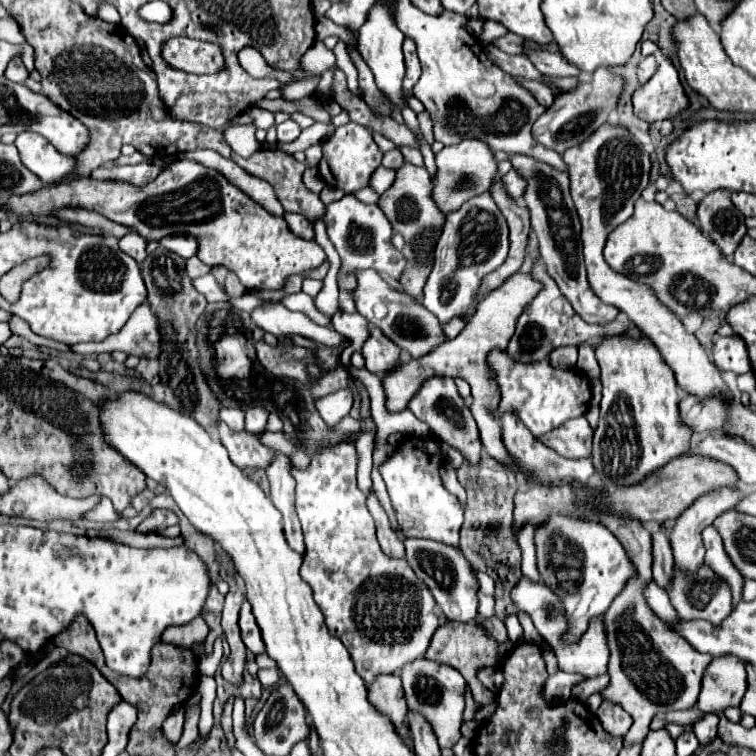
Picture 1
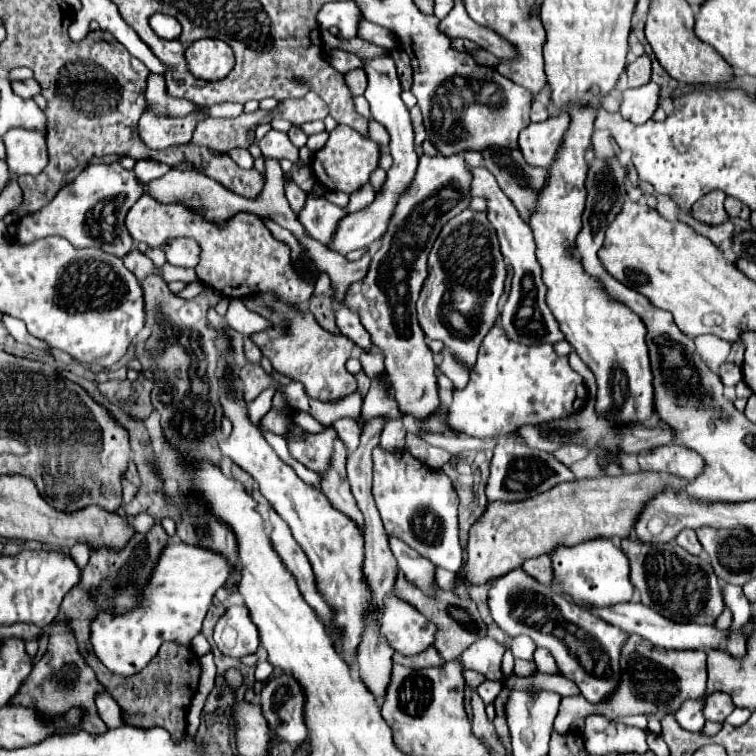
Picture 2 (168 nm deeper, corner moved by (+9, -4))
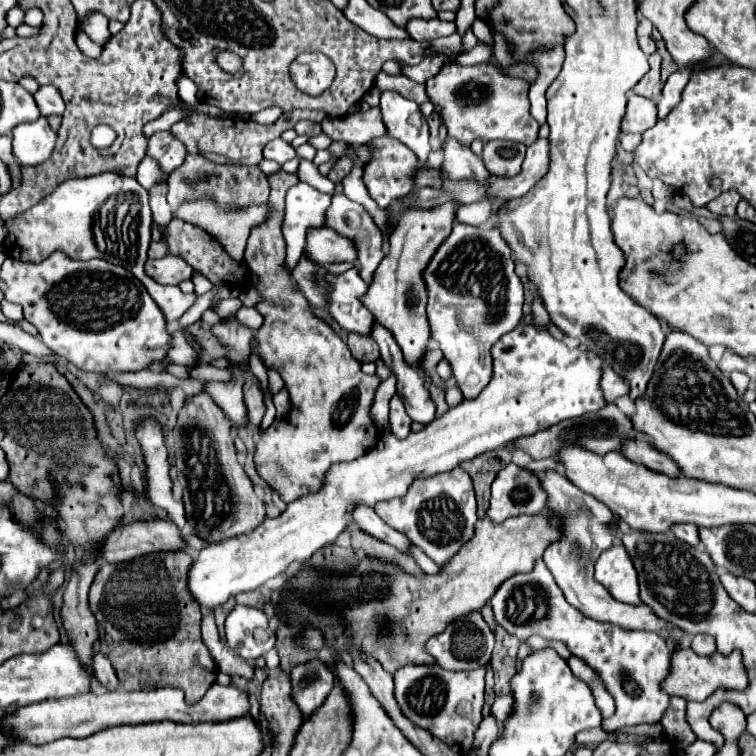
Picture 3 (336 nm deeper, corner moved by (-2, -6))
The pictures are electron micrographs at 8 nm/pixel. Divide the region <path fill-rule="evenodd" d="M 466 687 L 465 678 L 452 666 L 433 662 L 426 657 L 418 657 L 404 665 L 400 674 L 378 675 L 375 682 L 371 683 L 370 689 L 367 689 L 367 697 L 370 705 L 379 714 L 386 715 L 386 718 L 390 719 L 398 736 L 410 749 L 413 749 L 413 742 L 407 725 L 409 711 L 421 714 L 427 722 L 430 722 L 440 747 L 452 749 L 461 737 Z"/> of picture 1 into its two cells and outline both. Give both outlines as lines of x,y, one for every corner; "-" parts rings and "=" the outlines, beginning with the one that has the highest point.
418,657
404,665
399,678
405,692
407,709
421,714
430,722
440,747
452,749
461,737
462,712
465,708
464,688
467,687
465,678
452,666
433,662
426,657
=
399,674
378,675
370,689
367,689
367,697
370,705
379,714
386,715
397,730
398,736
402,738
406,746
413,749
411,734
407,725
407,700
401,684

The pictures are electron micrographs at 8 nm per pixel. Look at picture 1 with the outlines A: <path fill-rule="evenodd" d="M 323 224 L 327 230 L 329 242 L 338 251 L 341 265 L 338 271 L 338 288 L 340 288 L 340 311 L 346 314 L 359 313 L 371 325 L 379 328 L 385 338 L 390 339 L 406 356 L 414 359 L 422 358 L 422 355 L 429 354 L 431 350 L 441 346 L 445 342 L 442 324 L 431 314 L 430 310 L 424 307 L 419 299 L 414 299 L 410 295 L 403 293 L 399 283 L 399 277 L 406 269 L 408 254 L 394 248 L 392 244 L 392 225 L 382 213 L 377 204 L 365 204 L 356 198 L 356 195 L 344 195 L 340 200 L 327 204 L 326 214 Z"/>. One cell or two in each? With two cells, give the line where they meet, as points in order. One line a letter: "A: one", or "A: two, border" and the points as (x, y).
A: two, border (397, 285), (373, 269), (359, 270), (356, 273), (357, 284), (353, 292), (357, 312)

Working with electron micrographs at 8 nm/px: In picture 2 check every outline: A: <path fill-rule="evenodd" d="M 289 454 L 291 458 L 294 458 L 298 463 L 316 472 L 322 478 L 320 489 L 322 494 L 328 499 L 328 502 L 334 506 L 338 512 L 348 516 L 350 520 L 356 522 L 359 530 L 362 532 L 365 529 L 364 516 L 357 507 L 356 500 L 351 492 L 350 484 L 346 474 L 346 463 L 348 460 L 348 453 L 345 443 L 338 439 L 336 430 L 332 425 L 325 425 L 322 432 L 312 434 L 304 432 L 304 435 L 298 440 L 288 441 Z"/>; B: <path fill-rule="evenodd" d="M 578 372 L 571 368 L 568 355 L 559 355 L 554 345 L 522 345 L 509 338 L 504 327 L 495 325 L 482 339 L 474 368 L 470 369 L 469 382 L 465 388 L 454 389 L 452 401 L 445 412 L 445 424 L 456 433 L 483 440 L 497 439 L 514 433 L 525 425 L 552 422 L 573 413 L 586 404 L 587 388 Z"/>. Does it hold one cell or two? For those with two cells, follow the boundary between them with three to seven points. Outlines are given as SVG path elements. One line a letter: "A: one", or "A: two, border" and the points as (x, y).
A: two, border (338, 439), (333, 444), (328, 467), (319, 474)
B: one

